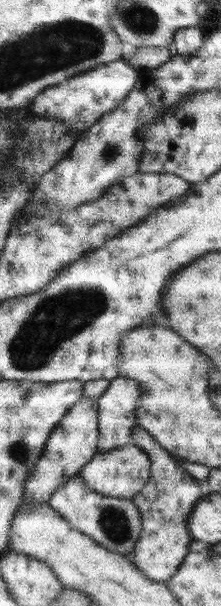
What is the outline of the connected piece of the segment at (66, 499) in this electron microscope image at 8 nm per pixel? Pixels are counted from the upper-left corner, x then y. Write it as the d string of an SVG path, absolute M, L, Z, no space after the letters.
M77 473L53 489L47 504L74 529L88 536L100 547L130 556L141 530L140 514L132 500L104 497L88 489Z

